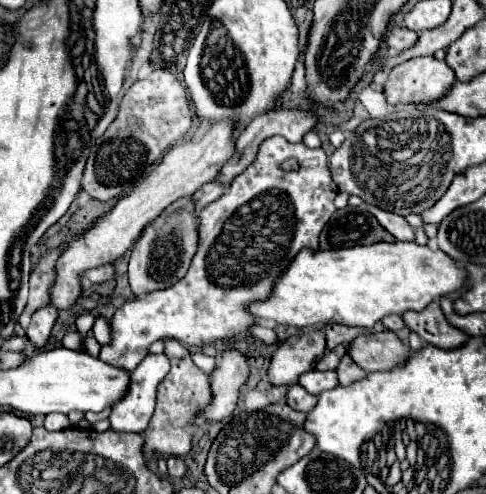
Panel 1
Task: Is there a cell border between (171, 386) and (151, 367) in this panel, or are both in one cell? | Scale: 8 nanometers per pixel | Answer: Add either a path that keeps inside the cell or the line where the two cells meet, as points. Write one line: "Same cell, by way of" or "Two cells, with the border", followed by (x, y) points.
Two cells, with the border (143, 434), (148, 428), (155, 411), (158, 385), (165, 379), (170, 370), (170, 360), (165, 356), (165, 353)

